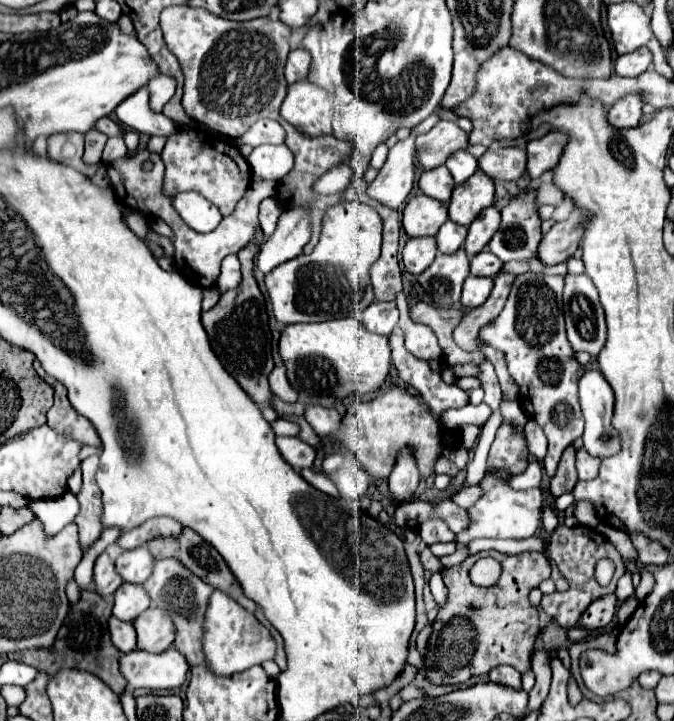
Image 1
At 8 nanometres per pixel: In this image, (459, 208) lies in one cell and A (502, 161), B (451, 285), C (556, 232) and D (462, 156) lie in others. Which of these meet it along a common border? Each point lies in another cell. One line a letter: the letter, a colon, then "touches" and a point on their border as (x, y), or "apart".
A: touches (486, 174)
B: apart
C: apart
D: touches (468, 178)

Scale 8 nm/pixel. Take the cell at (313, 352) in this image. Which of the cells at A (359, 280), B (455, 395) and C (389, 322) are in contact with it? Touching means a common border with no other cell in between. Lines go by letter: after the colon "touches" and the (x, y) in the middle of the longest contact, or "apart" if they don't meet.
A: touches (322, 320)
B: touches (391, 351)
C: touches (371, 331)

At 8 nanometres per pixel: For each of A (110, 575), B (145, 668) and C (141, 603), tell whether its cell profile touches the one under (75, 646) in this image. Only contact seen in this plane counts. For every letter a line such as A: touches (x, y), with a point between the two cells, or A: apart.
A: touches (101, 595)
B: touches (122, 672)
C: touches (112, 606)

